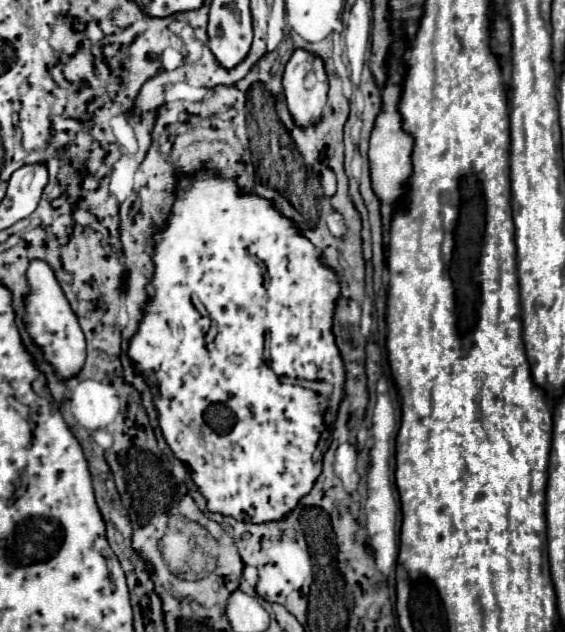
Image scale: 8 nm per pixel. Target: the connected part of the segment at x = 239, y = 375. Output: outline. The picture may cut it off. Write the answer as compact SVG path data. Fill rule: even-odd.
M204 178L198 184L198 192L194 196L194 208L192 208L192 220L184 218L172 218L172 228L170 234L160 234L156 236L156 250L152 254L154 258L154 276L150 284L154 286L152 300L148 302L146 316L140 320L138 332L130 340L128 354L138 366L138 372L144 374L146 382L154 392L154 404L160 414L160 428L162 434L172 448L174 456L182 460L190 472L194 482L198 484L202 496L208 502L208 510L220 512L224 516L234 516L242 518L254 524L260 522L270 522L270 520L280 520L284 518L302 496L310 492L314 486L318 474L321 473L321 461L314 462L313 454L318 444L318 436L324 430L324 406L326 400L312 392L308 388L300 386L299 381L324 381L332 385L332 408L338 408L342 400L342 390L344 390L344 362L340 358L340 352L334 344L332 336L332 316L334 316L334 302L340 296L340 286L336 280L336 274L322 266L318 262L320 252L314 248L310 240L298 234L296 226L290 224L290 220L282 218L278 210L272 206L270 200L250 196L240 192L236 179ZM190 368L198 368L192 372Z

